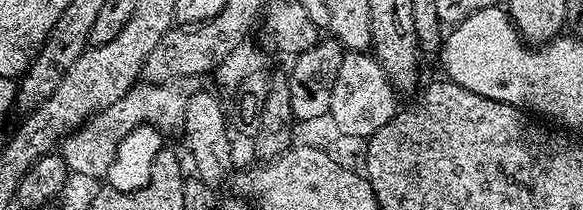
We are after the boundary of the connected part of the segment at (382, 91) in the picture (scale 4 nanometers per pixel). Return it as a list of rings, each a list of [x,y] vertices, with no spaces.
[[[347,51],[341,59],[341,67],[337,67],[337,79],[331,84],[331,111],[329,121],[335,124],[339,133],[347,137],[372,137],[397,112],[397,94],[391,80],[379,66],[378,60],[367,51]]]

